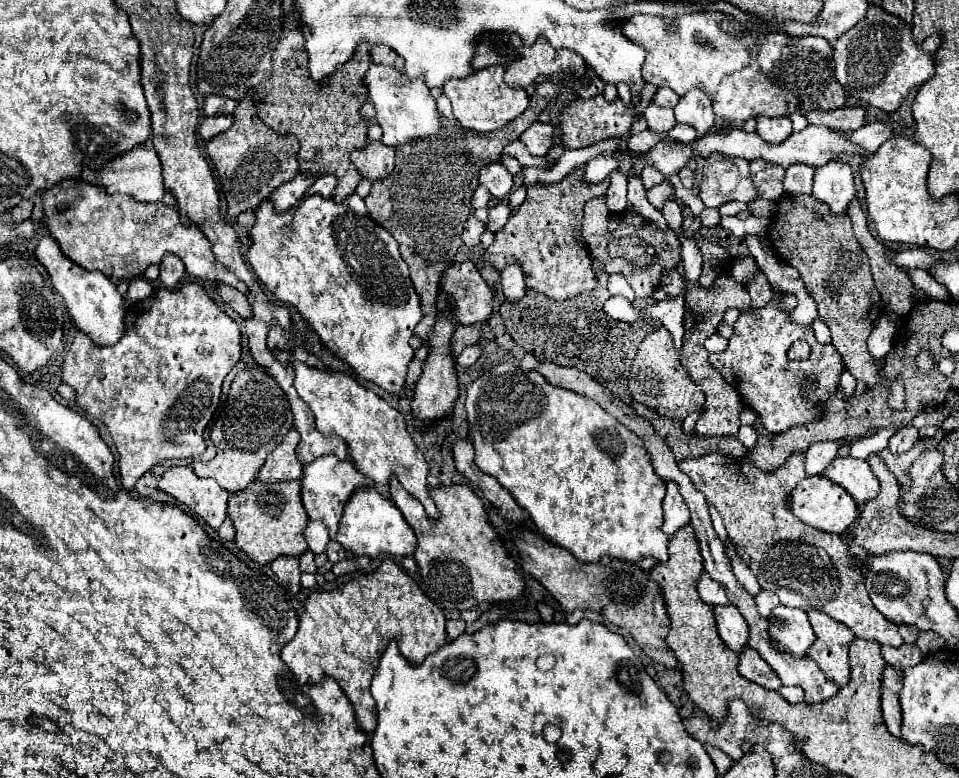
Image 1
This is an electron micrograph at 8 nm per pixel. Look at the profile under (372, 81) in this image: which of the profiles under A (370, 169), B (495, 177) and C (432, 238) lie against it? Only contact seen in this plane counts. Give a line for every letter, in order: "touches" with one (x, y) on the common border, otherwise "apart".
A: touches (386, 145)
B: apart
C: touches (423, 137)

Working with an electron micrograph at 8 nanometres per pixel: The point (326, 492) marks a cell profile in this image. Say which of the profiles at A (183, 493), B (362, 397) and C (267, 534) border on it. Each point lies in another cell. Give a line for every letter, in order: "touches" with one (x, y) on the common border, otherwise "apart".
A: apart
B: touches (360, 472)
C: touches (301, 501)

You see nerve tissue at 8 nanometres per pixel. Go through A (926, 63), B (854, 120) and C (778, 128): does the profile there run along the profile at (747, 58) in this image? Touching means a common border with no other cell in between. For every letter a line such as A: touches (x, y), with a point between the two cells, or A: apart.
A: touches (834, 74)
B: touches (825, 110)
C: touches (772, 116)

